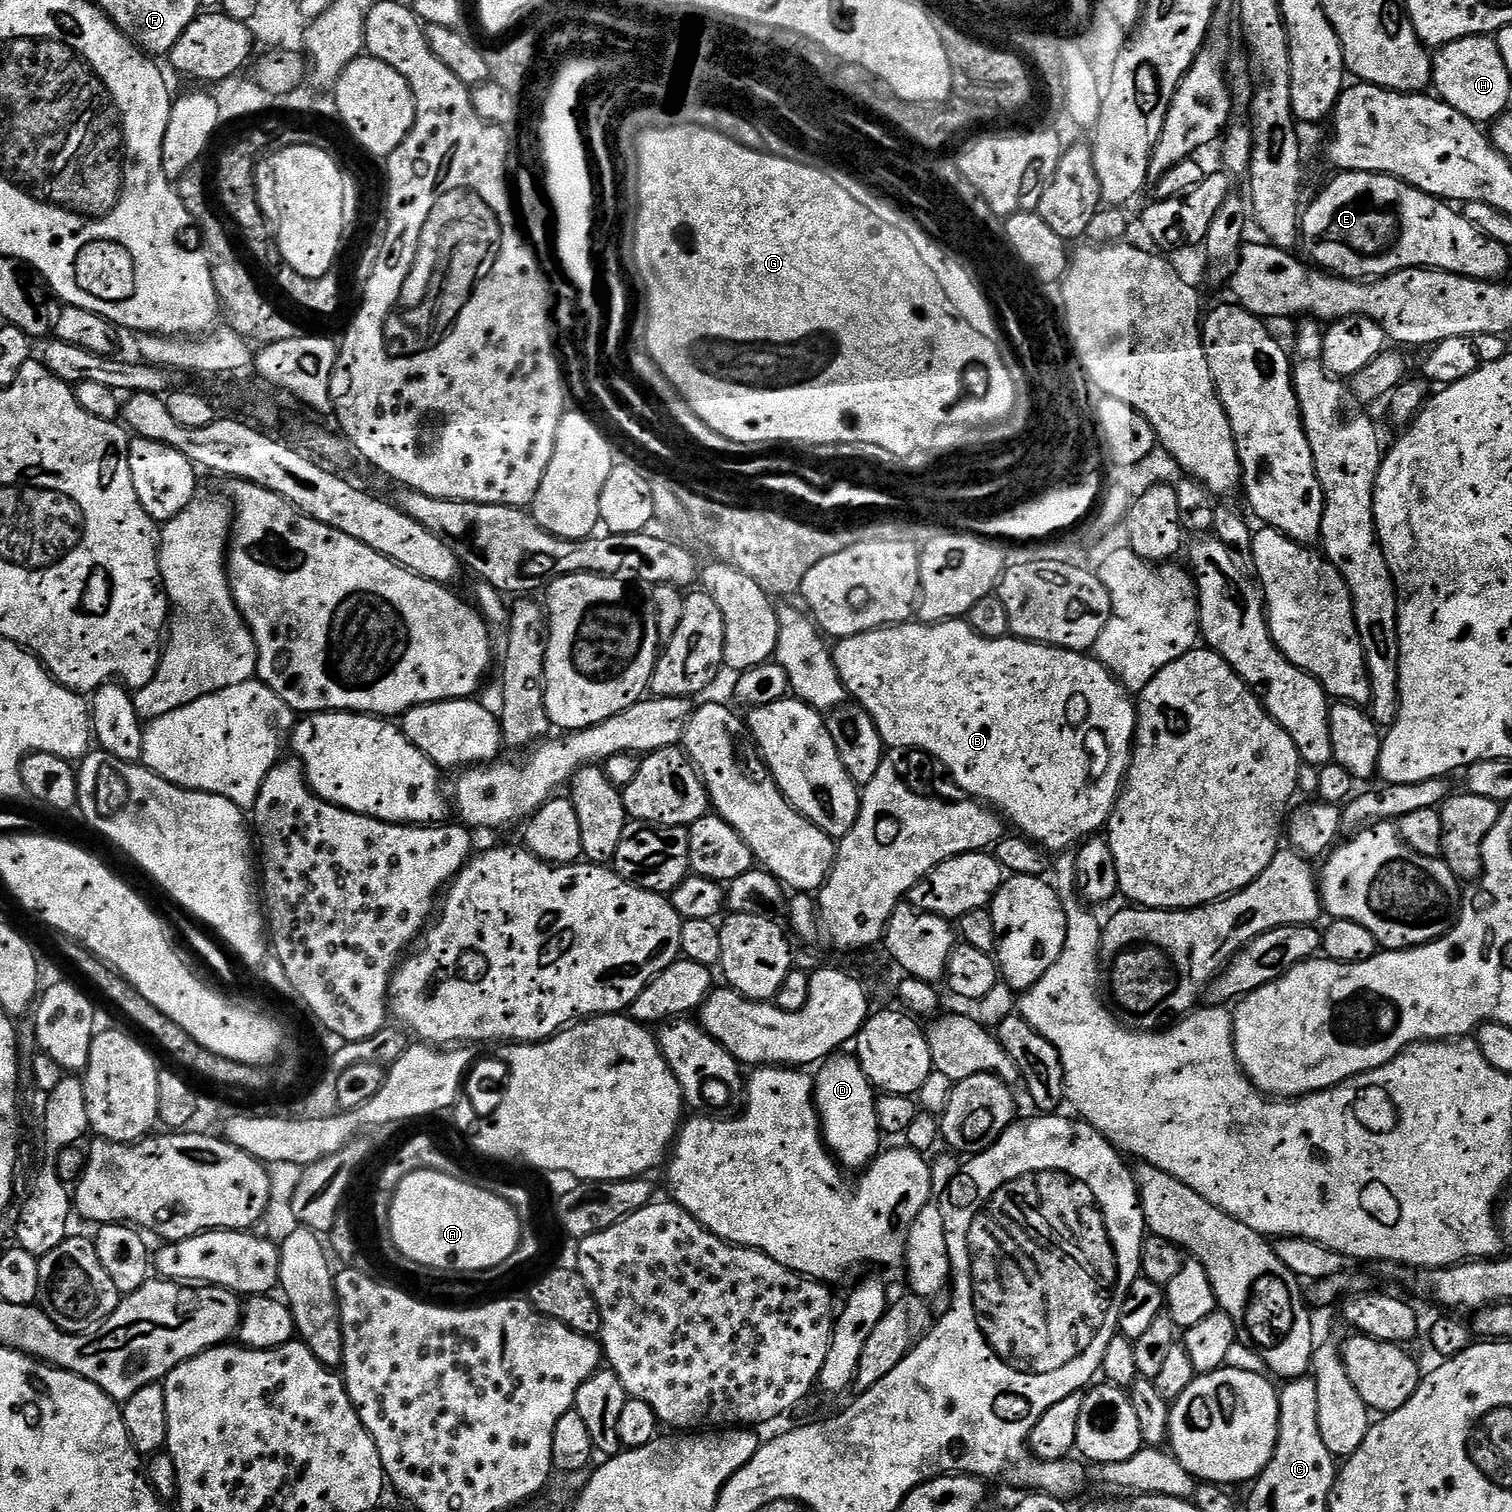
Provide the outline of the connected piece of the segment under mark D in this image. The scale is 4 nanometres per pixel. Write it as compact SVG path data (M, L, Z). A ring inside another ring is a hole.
M836 1054L823 1061L819 1069L821 1072L815 1073L816 1111L820 1118L825 1145L834 1153L835 1159L845 1169L863 1170L876 1159L882 1148L882 1133L876 1113L877 1093L861 1070L855 1055L840 1055L844 1054Z

